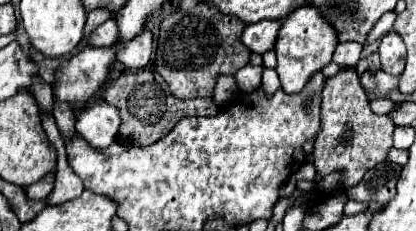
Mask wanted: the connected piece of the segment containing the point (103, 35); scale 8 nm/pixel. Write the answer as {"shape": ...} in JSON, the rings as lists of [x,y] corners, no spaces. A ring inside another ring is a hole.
{"shape":[[[111,17],[101,27],[97,27],[97,31],[91,35],[91,39],[87,43],[93,47],[107,47],[107,45],[113,45],[117,41],[119,41],[119,29],[117,29],[115,19]]]}

